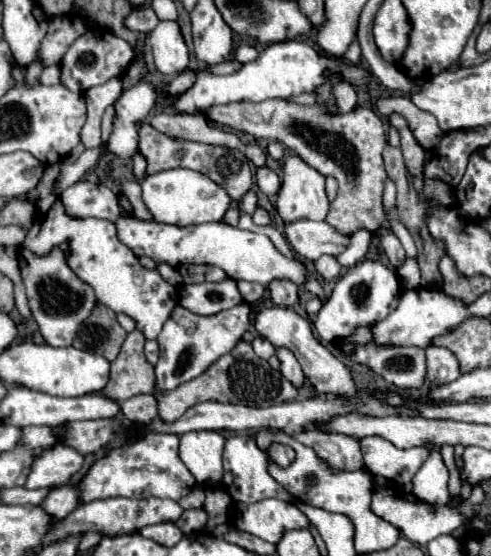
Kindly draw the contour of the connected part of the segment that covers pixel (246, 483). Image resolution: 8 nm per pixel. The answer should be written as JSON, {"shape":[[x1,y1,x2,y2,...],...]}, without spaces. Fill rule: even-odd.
{"shape":[[231,435,225,441,223,449,223,485,227,493,237,501,237,503,255,503,267,497,275,497,281,501,293,501,293,495,287,493,271,475,269,475,269,465,275,463,279,467,287,467,295,459,295,451,289,445,281,443,271,443,267,449,259,449,255,439,249,435]]}

